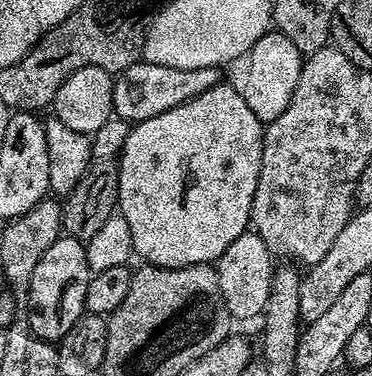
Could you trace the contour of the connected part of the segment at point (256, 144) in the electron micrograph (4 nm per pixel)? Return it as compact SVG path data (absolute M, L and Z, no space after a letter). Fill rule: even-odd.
M225 81L218 82L217 86L207 89L207 93L199 93L191 101L179 105L175 109L167 109L167 113L159 113L159 117L151 117L142 123L130 126L129 136L123 145L119 158L116 160L119 173L119 197L117 205L119 214L127 221L131 228L131 241L133 242L134 256L144 261L150 267L186 267L187 265L199 265L200 263L213 263L217 261L224 250L237 237L247 231L251 220L251 205L255 197L255 189L259 181L259 169L263 161L263 141L265 140L265 127L251 113L251 108L241 95L236 86L228 87Z

